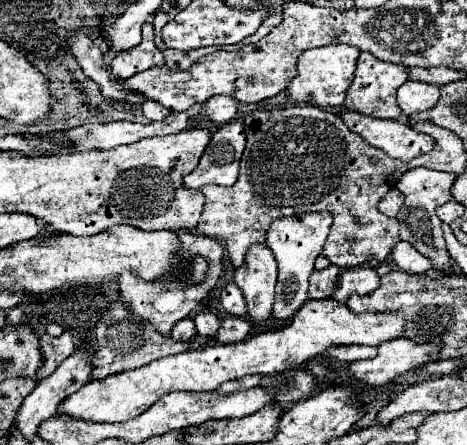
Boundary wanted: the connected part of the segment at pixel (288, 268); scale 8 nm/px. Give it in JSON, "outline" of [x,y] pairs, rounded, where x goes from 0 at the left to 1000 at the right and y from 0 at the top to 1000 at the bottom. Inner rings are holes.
{"outline":[[[649,479],[627,488],[606,488],[589,497],[572,519],[572,555],[585,564],[593,596],[597,596],[597,631],[593,631],[593,663],[585,681],[585,721],[619,721],[636,694],[662,676],[657,645],[662,645],[662,618],[670,609],[675,582],[687,573],[700,524],[709,510],[709,479]]]}

